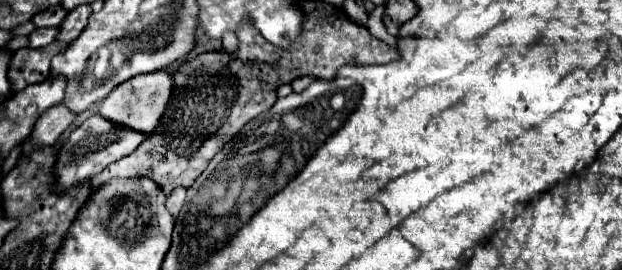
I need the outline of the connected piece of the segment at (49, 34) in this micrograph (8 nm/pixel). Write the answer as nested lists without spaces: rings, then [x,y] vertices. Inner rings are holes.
[[[51,27],[49,29],[35,29],[33,33],[27,35],[29,47],[45,47],[45,45],[49,45],[55,39],[55,33],[57,33],[55,27],[53,29]]]

